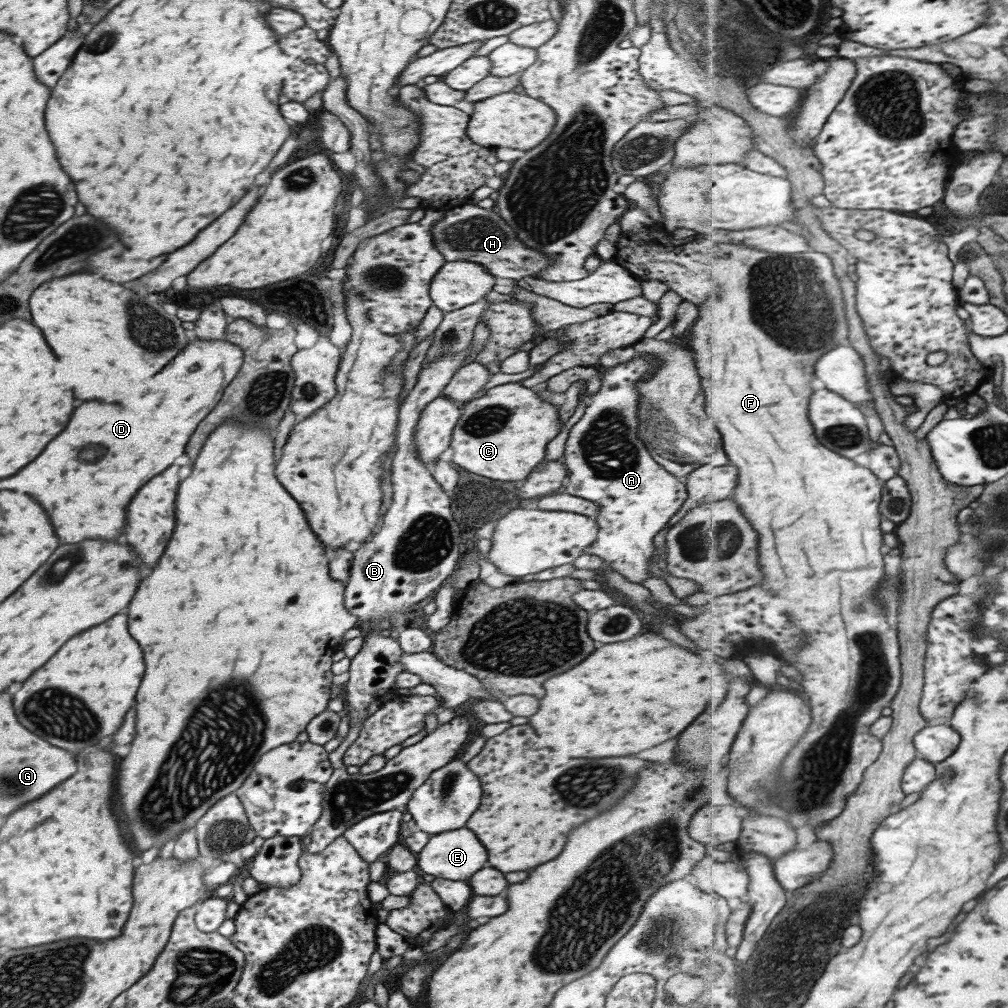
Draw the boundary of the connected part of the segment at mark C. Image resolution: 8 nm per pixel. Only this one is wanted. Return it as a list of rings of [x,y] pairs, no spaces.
[[[520,382],[494,386],[481,398],[460,405],[461,414],[450,438],[450,462],[491,480],[525,480],[533,466],[543,458],[545,444],[561,428],[557,409],[539,401],[535,389],[526,388]]]

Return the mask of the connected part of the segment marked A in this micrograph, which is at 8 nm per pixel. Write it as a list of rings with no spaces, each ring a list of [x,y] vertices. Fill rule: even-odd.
[[[635,355],[632,360],[615,367],[603,367],[599,370],[600,386],[595,394],[586,396],[584,390],[581,399],[587,402],[583,415],[573,424],[564,443],[561,456],[562,464],[567,470],[568,482],[564,493],[595,502],[599,509],[591,516],[599,526],[600,534],[595,541],[587,545],[585,554],[599,556],[607,568],[617,572],[631,584],[641,584],[643,580],[653,578],[649,573],[649,560],[653,556],[653,536],[681,507],[686,497],[686,488],[680,480],[666,472],[661,465],[651,459],[647,450],[637,439],[637,383],[647,378],[653,371],[655,362],[651,356]]]

